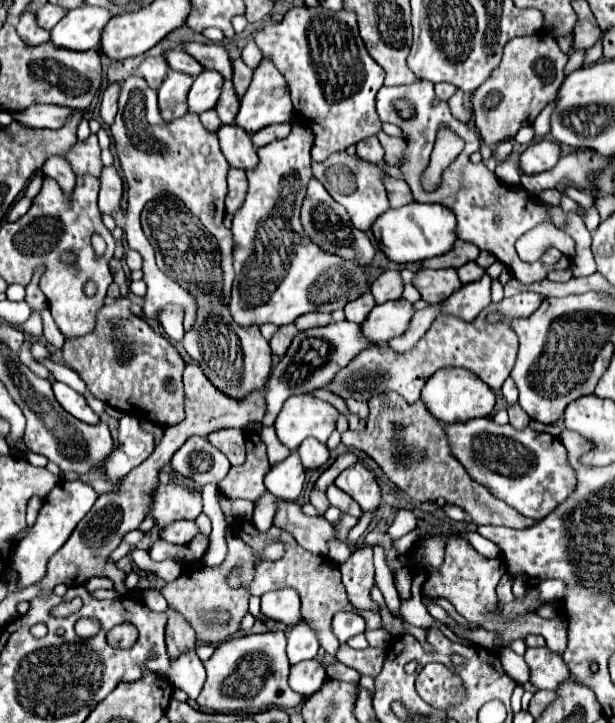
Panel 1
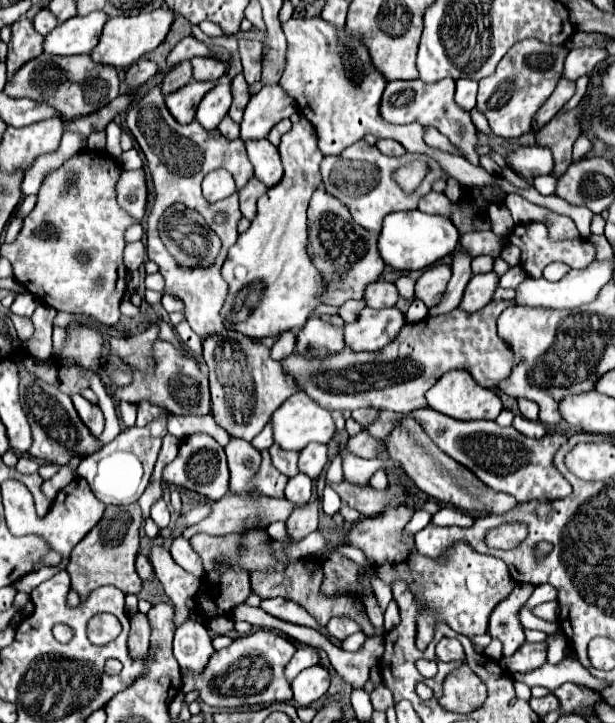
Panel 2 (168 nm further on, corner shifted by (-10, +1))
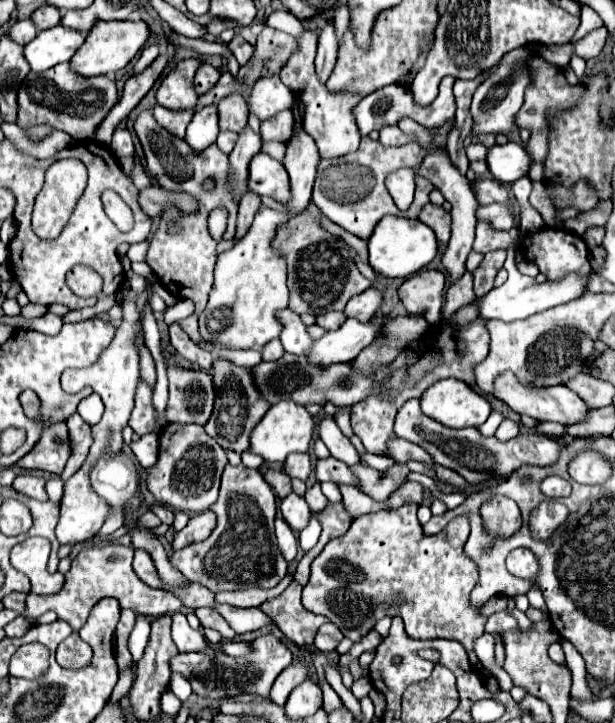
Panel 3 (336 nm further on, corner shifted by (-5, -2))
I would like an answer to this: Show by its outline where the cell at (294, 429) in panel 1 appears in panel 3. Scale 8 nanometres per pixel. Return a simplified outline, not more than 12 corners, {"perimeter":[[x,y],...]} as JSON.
{"perimeter":[[281,400],[251,432],[251,450],[267,464],[307,452],[315,420]]}

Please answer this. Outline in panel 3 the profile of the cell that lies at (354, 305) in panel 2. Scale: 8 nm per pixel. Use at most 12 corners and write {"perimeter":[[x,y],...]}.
{"perimeter":[[335,310],[317,316],[317,324],[337,330],[345,320]]}

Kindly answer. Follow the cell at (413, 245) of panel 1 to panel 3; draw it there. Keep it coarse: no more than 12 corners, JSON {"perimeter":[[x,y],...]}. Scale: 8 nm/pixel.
{"perimeter":[[385,216],[369,238],[369,264],[409,278],[437,254],[421,220]]}

